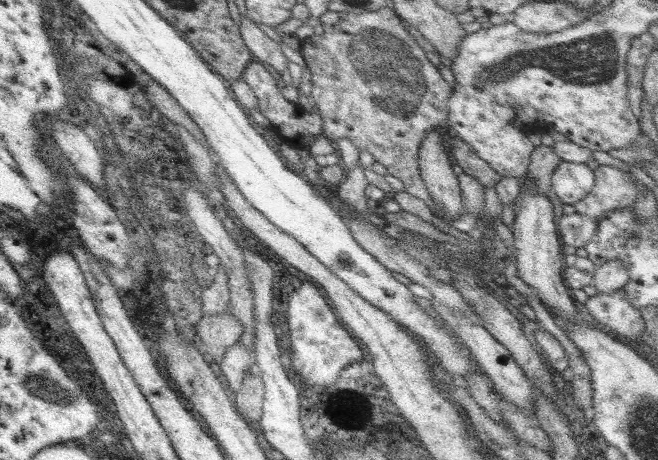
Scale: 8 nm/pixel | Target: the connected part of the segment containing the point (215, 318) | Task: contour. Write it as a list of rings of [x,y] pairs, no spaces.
[[[230,312],[217,315],[202,315],[197,324],[197,336],[219,364],[225,352],[243,337],[242,323]]]

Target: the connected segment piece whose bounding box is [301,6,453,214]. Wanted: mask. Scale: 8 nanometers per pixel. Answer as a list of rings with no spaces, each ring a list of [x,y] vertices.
[[[390,6],[379,8],[373,11],[362,11],[356,13],[336,13],[326,11],[320,16],[320,22],[323,26],[324,33],[322,35],[316,35],[308,37],[301,41],[301,54],[304,60],[307,62],[308,70],[311,72],[312,90],[310,100],[314,104],[314,111],[320,115],[323,122],[322,135],[327,139],[330,139],[334,146],[338,139],[346,138],[352,142],[356,147],[358,152],[368,152],[376,160],[376,163],[381,164],[387,170],[387,174],[392,175],[398,180],[402,180],[404,183],[405,192],[412,194],[412,196],[422,200],[430,211],[435,212],[436,207],[434,207],[434,200],[430,197],[430,192],[426,189],[426,185],[419,174],[419,164],[418,164],[418,151],[420,151],[420,145],[422,145],[422,139],[426,138],[426,135],[430,131],[434,131],[436,127],[442,125],[446,121],[448,116],[448,101],[453,93],[450,84],[444,80],[438,67],[436,67],[432,62],[426,57],[425,52],[422,50],[418,43],[415,41],[414,37],[404,29],[402,25],[402,19],[398,16],[398,13],[391,9]]]

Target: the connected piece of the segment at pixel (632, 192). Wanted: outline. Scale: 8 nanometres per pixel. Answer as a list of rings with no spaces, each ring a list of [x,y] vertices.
[[[599,166],[593,171],[595,183],[590,193],[574,204],[575,212],[596,220],[605,217],[608,211],[633,208],[637,198],[636,183],[612,166]]]

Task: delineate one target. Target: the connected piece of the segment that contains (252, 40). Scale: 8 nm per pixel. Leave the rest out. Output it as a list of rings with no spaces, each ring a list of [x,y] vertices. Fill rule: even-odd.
[[[241,16],[239,31],[254,60],[263,65],[272,66],[279,73],[287,67],[287,58],[282,53],[281,45],[270,39],[254,21]]]

